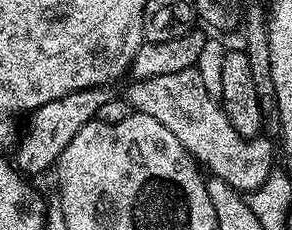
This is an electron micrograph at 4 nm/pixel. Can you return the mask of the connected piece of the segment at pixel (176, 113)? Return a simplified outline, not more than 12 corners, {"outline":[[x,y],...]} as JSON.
{"outline":[[195,69],[142,79],[133,112],[162,121],[241,193],[273,172],[273,140],[243,139]]}

